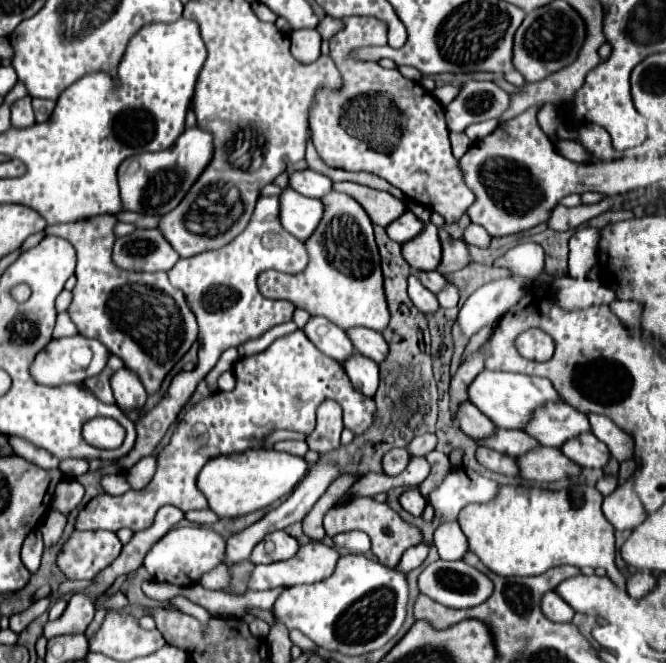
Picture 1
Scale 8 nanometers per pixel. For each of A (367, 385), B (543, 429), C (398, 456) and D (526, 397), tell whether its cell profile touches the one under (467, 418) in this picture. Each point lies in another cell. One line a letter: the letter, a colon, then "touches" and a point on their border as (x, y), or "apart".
A: apart
B: apart
C: apart
D: touches (483, 414)

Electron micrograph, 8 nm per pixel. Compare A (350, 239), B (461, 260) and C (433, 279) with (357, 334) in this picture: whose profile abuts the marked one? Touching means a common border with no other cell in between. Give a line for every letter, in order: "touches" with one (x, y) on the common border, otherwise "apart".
A: touches (365, 328)
B: apart
C: apart

